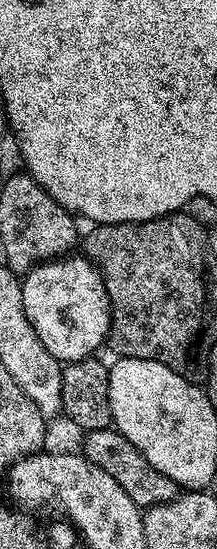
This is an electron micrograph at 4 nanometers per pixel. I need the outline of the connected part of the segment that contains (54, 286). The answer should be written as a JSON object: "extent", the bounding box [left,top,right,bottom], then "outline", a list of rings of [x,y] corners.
{"extent":[21,256,110,362],"outline":[[[63,256],[53,260],[39,262],[26,271],[21,279],[22,299],[24,300],[24,316],[28,316],[28,324],[36,332],[40,344],[48,348],[48,352],[58,362],[79,362],[91,357],[107,341],[110,332],[110,301],[102,283],[102,277],[93,262],[85,256]]]}

